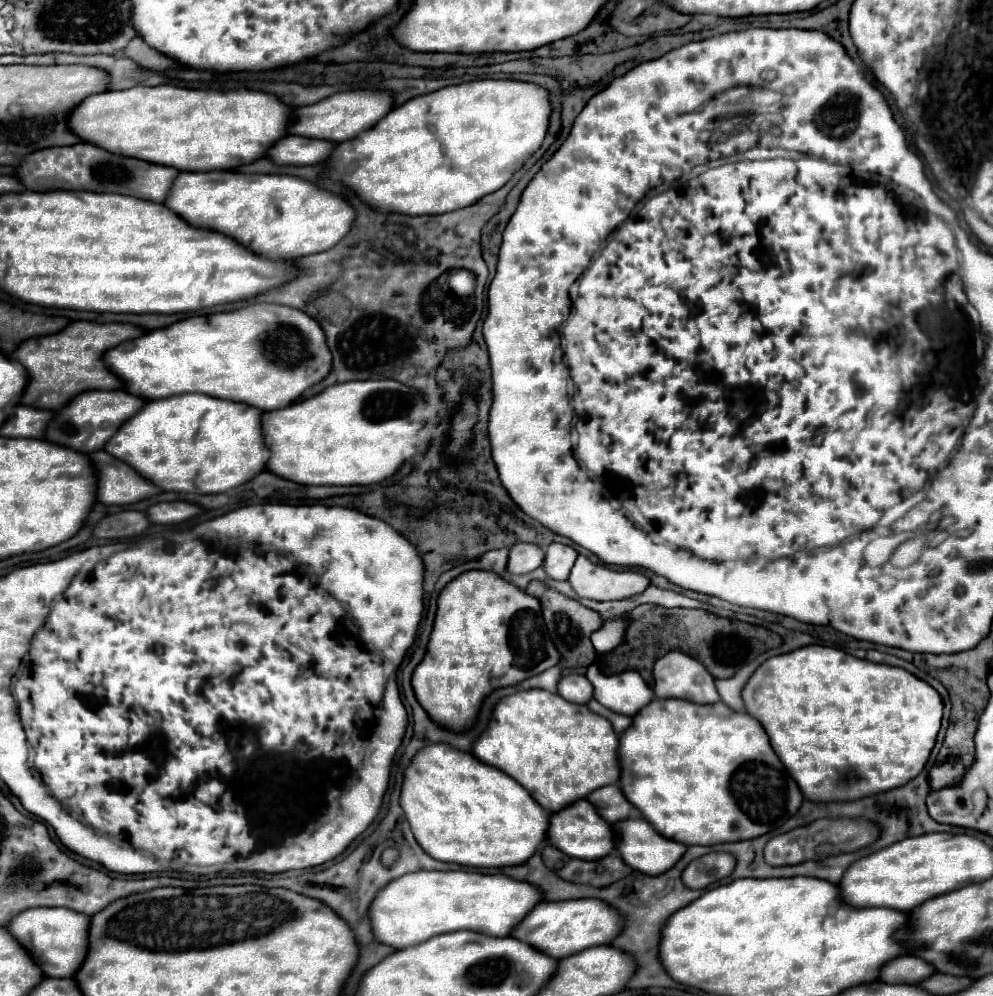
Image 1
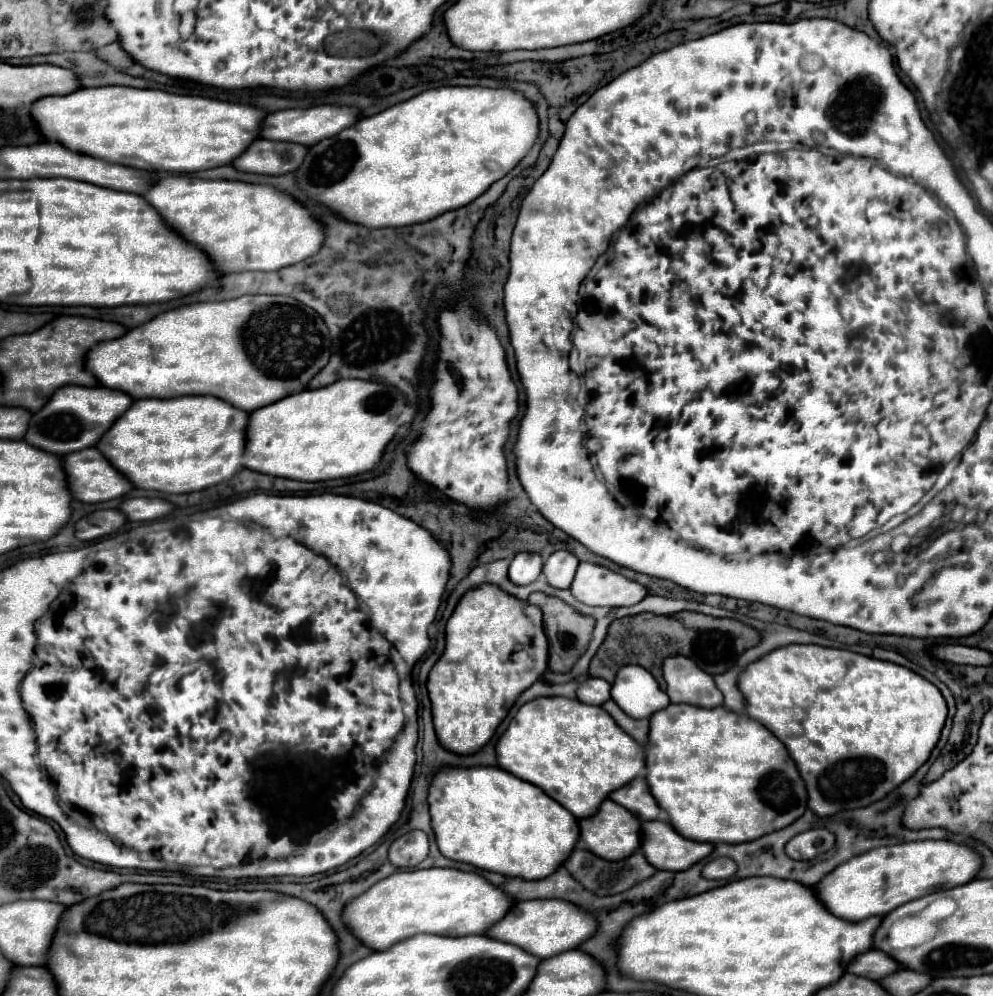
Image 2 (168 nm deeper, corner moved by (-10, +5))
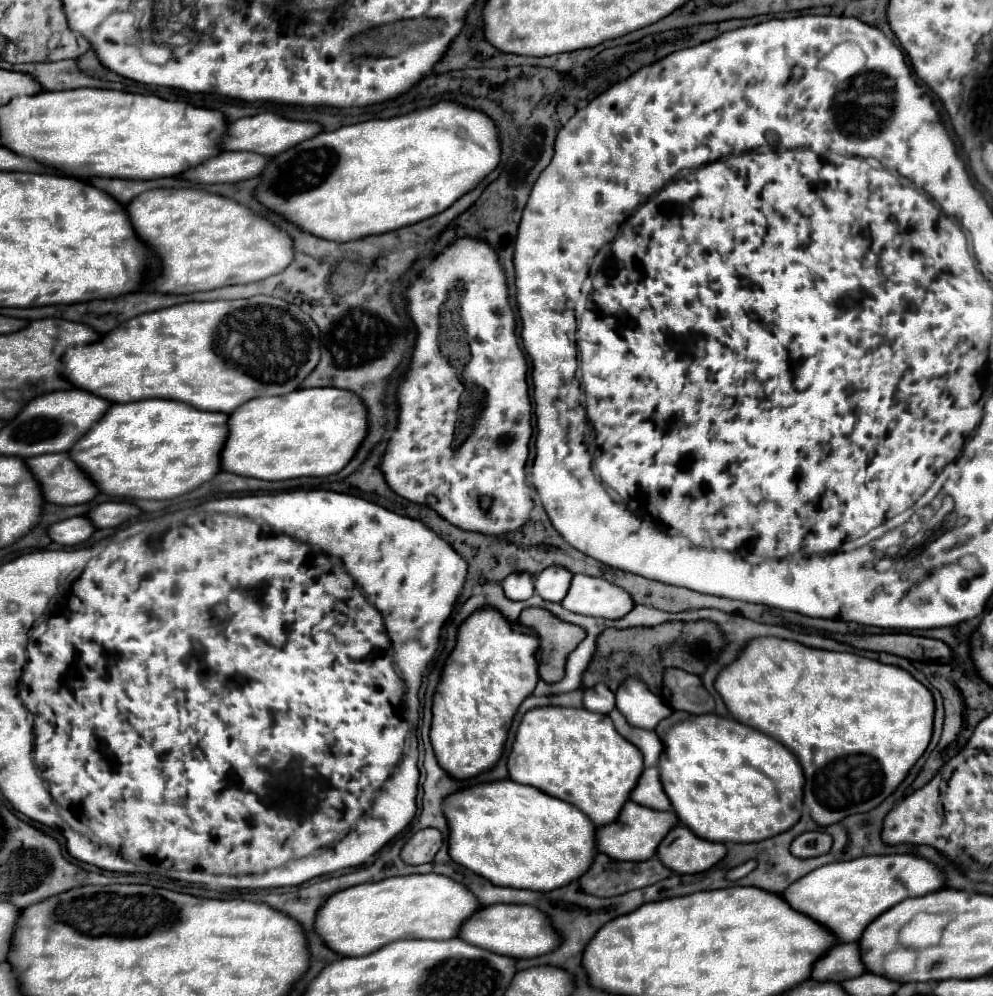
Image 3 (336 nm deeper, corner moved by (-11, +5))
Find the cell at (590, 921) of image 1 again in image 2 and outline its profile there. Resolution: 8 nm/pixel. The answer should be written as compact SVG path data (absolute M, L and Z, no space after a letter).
M526 900L516 902L508 914L486 932L486 936L494 936L494 940L506 940L508 944L518 944L520 948L526 948L526 952L546 958L556 956L558 952L574 950L578 944L582 944L582 940L588 940L596 928L598 922L592 914L566 900Z

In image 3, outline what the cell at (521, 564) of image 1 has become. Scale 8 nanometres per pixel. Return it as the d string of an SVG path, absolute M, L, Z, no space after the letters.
M515 572L503 580L505 596L511 600L527 600L533 596L533 574L531 572Z

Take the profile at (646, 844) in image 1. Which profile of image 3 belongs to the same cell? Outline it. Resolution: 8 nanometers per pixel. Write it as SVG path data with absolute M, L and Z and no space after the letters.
M677 824L657 846L657 858L677 874L709 870L725 856L725 844L697 838L687 826Z

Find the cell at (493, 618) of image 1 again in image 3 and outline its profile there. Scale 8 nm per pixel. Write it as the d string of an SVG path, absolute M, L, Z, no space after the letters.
M491 606L475 610L459 626L457 644L443 666L439 686L433 694L433 726L431 726L431 742L435 756L439 764L447 768L447 772L451 772L451 776L459 780L477 776L479 772L493 768L495 762L501 758L511 720L519 704L533 692L539 680L539 662L535 658L537 648L539 648L539 636L535 636L529 628L527 632L519 632L519 628L513 622L509 622L497 608Z

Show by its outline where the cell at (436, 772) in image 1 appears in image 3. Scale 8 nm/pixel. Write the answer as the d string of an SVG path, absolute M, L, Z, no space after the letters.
M509 778L469 786L443 802L449 824L449 856L495 886L549 892L579 878L591 866L595 826L575 806Z

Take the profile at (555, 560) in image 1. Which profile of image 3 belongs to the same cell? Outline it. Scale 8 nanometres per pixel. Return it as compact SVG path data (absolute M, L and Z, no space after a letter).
M549 566L535 576L535 590L541 598L561 602L569 590L573 574L563 566Z

